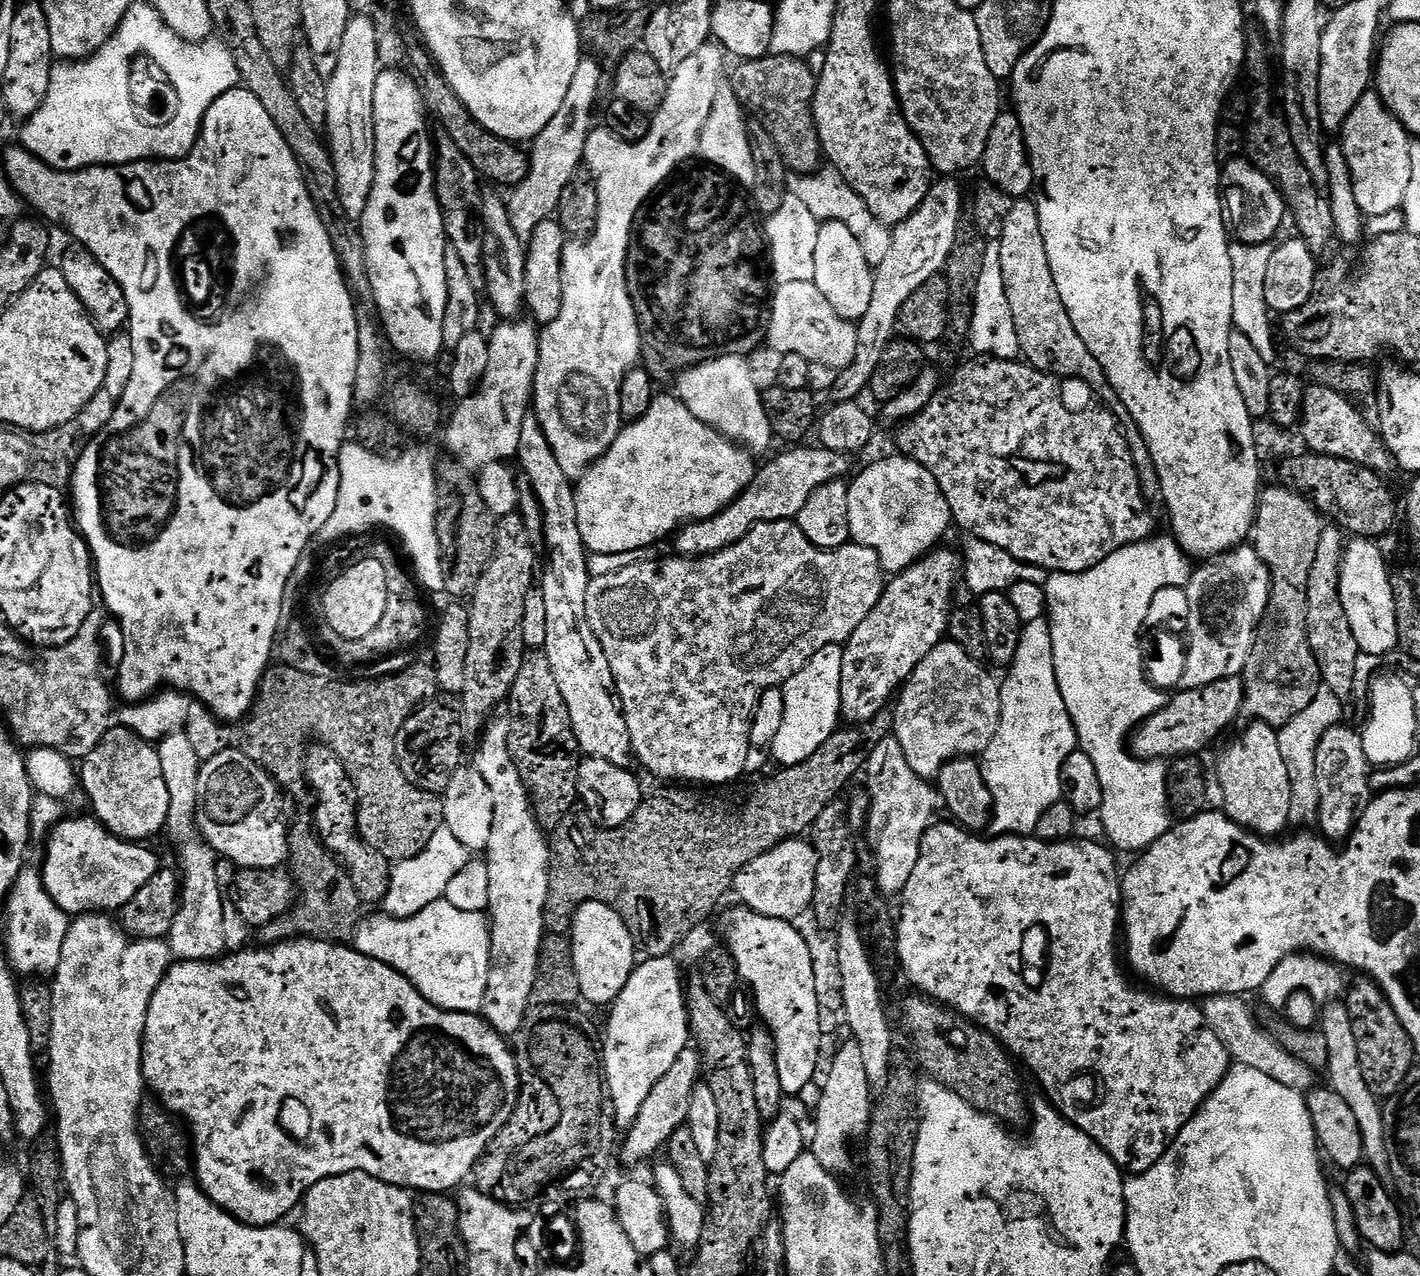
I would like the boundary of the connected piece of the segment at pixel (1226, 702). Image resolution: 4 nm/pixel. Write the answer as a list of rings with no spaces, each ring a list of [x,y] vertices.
[[[1240,676],[1222,678],[1218,682],[1210,682],[1210,686],[1201,688],[1185,688],[1177,691],[1177,696],[1171,697],[1170,702],[1165,703],[1162,710],[1149,716],[1143,724],[1139,725],[1130,736],[1130,751],[1139,760],[1158,760],[1161,762],[1171,761],[1178,756],[1190,756],[1203,753],[1203,748],[1211,740],[1216,740],[1236,718],[1240,718],[1244,708],[1244,682]]]

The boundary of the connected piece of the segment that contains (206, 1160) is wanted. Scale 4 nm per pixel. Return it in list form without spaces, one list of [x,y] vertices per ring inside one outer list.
[[[297,938],[295,940],[283,940],[280,944],[267,946],[249,946],[243,952],[225,955],[218,960],[181,960],[173,963],[168,973],[162,978],[158,990],[152,996],[150,1010],[147,1014],[146,1030],[144,1031],[144,1083],[152,1088],[157,1097],[162,1101],[174,1117],[179,1118],[186,1125],[190,1133],[191,1143],[194,1145],[194,1176],[204,1193],[218,1205],[229,1212],[244,1224],[253,1224],[255,1228],[276,1226],[286,1214],[302,1204],[306,1193],[315,1184],[322,1182],[322,1178],[330,1178],[347,1172],[365,1172],[374,1178],[378,1178],[387,1184],[393,1184],[399,1188],[421,1192],[451,1193],[451,1188],[459,1189],[464,1179],[473,1175],[474,1169],[480,1163],[488,1150],[492,1139],[501,1132],[510,1122],[510,1118],[516,1109],[516,1103],[520,1101],[520,1065],[516,1063],[516,1054],[513,1045],[505,1037],[498,1034],[488,1025],[483,1015],[474,1012],[443,1012],[438,1006],[434,1006],[428,999],[420,995],[420,992],[398,970],[391,968],[389,964],[378,962],[366,954],[357,952],[355,947],[344,942],[330,940],[317,940],[315,938]]]

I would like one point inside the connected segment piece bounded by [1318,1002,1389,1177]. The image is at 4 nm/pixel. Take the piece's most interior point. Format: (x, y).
(1344, 1070)

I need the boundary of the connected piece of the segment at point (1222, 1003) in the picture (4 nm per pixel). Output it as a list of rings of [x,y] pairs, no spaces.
[[[1209,996],[1203,1001],[1204,1023],[1228,1048],[1228,1055],[1236,1064],[1250,1066],[1250,1070],[1259,1070],[1266,1078],[1274,1078],[1274,1082],[1282,1082],[1282,1086],[1290,1086],[1295,1092],[1309,1093],[1317,1087],[1317,1069],[1306,1062],[1294,1058],[1290,1050],[1286,1050],[1273,1038],[1271,1031],[1256,1021],[1247,999],[1238,996]]]

